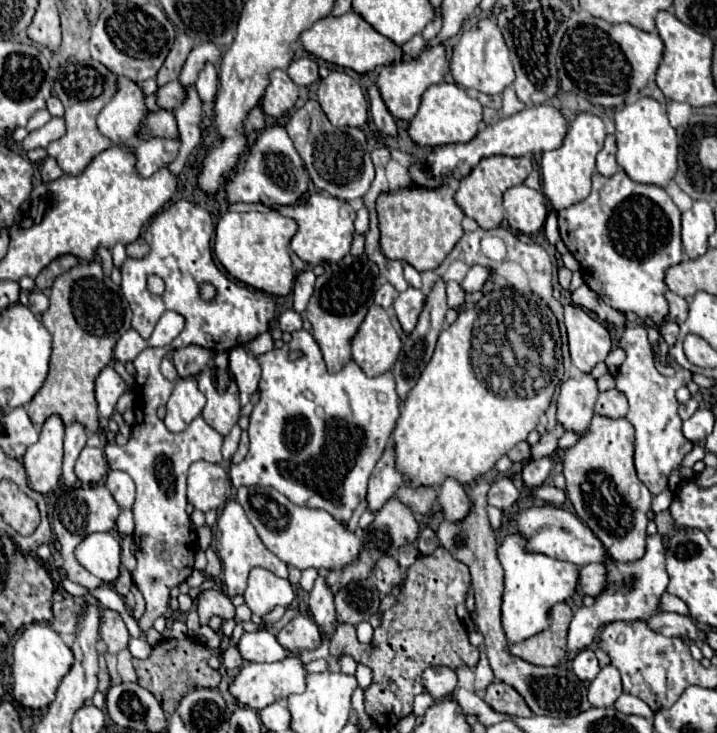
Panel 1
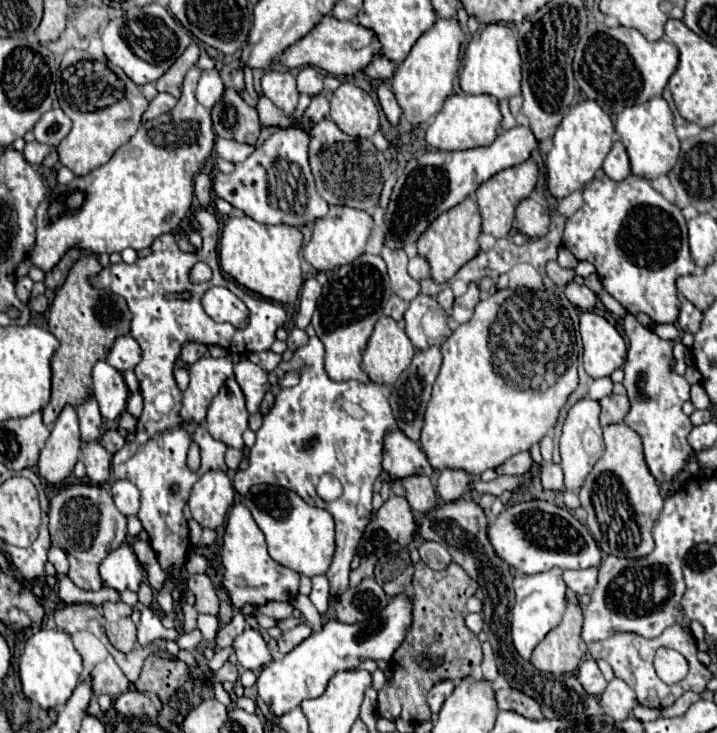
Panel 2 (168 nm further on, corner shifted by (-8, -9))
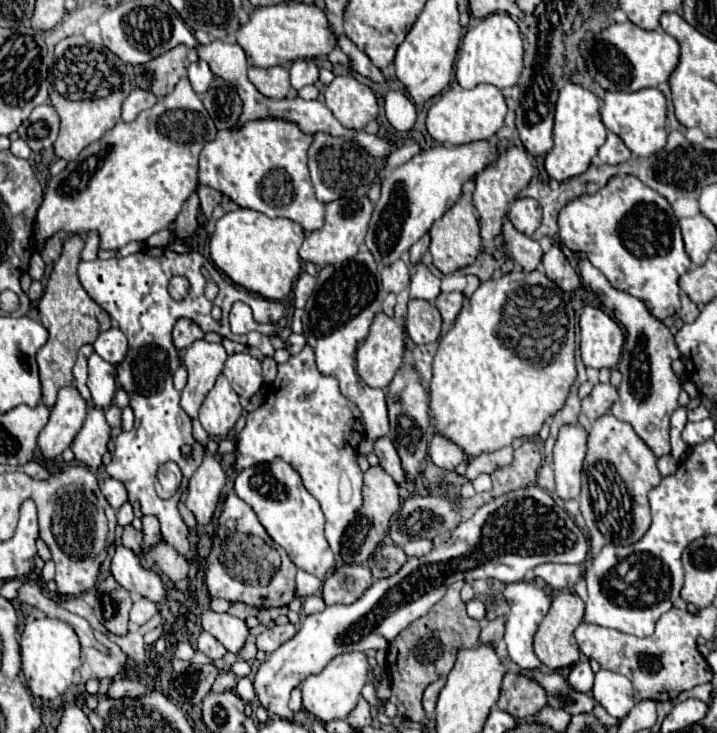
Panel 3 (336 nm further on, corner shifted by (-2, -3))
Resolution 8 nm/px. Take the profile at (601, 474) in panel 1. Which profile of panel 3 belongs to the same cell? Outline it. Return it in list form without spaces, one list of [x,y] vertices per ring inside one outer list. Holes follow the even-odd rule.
[[[610,413],[592,423],[582,469],[580,511],[590,533],[594,555],[608,543],[632,545],[644,537],[650,527],[648,491],[654,485],[660,485],[660,481],[662,477],[656,469],[656,457],[636,435],[632,425],[618,421]]]

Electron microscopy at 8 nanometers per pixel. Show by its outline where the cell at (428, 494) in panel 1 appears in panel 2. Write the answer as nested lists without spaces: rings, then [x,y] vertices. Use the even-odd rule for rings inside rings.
[[[410,475],[404,479],[392,479],[390,487],[396,495],[408,497],[408,503],[418,513],[428,513],[436,505],[436,491],[426,475]]]

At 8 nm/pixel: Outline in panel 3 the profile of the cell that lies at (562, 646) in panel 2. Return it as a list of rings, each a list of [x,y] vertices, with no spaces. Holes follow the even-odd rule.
[[[560,591],[552,599],[552,607],[534,635],[534,653],[542,661],[542,665],[546,665],[548,669],[560,669],[560,667],[570,667],[572,663],[578,661],[580,651],[574,641],[574,629],[582,623],[582,615],[584,615],[584,603],[576,593]]]

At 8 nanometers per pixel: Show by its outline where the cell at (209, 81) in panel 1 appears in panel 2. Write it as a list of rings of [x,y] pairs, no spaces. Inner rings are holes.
[[[216,69],[202,71],[198,87],[196,87],[196,99],[198,99],[198,103],[202,103],[206,109],[212,109],[216,99],[220,99],[222,93],[224,93],[224,85],[222,85],[220,73]]]

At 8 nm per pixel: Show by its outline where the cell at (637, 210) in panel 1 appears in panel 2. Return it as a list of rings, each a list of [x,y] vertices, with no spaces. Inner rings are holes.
[[[604,175],[602,179],[594,179],[584,191],[582,207],[566,221],[562,245],[570,249],[576,259],[590,261],[596,267],[604,289],[626,311],[642,311],[654,323],[676,323],[680,313],[676,279],[694,273],[696,265],[690,257],[686,219],[682,217],[682,211],[674,203],[666,201],[658,191],[654,191],[646,177],[628,175],[622,181],[612,181]]]

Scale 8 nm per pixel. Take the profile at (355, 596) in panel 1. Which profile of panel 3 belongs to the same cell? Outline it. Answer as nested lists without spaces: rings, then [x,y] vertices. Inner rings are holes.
[[[340,565],[324,581],[324,601],[326,605],[344,603],[350,605],[372,585],[372,573],[362,569],[362,565]]]

